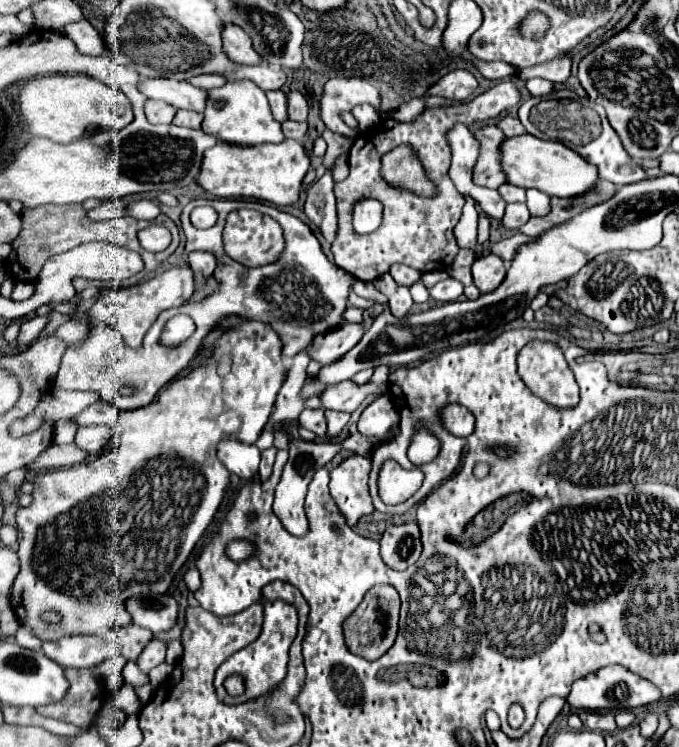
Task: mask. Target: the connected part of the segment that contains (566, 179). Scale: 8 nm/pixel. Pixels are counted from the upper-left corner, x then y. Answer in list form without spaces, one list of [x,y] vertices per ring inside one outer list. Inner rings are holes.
[[[528,133],[518,137],[506,137],[500,145],[500,165],[510,185],[518,185],[524,189],[540,189],[550,197],[574,197],[598,179],[598,171],[594,165],[586,163],[578,153],[562,145],[560,141],[542,141]]]

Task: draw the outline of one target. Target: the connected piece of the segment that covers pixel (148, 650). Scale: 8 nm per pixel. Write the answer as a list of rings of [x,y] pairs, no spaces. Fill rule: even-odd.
[[[154,637],[154,639],[144,647],[144,651],[138,655],[138,659],[136,659],[138,669],[140,669],[142,673],[150,673],[152,667],[156,667],[156,665],[160,665],[160,663],[164,661],[164,653],[166,653],[166,643],[164,643],[162,639]]]

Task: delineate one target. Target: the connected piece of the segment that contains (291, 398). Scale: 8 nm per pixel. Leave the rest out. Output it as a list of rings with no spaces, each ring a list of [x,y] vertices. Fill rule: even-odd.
[[[298,353],[292,359],[292,367],[288,371],[288,377],[280,389],[276,398],[276,405],[272,412],[272,421],[274,423],[294,423],[298,421],[300,413],[304,411],[304,401],[300,399],[300,389],[306,381],[306,367],[310,363],[310,357],[306,357],[306,353]]]

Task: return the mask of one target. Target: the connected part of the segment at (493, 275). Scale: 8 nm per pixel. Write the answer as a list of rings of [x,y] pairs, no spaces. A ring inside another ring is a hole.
[[[494,253],[480,255],[472,265],[472,275],[474,275],[474,285],[480,289],[480,293],[490,293],[502,283],[506,275],[506,265]]]

